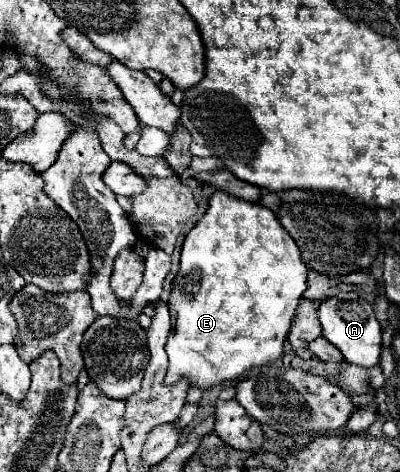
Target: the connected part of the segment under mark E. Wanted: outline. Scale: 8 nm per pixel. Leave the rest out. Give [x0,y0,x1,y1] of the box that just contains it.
[165,191,307,391]

